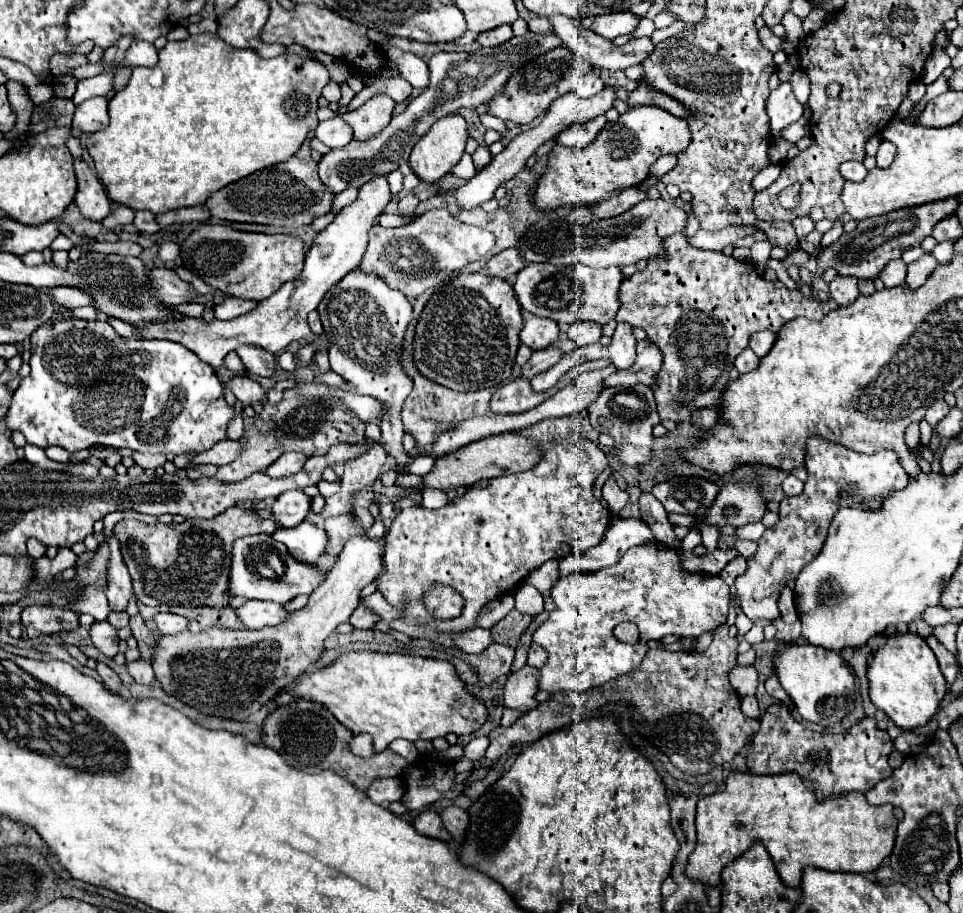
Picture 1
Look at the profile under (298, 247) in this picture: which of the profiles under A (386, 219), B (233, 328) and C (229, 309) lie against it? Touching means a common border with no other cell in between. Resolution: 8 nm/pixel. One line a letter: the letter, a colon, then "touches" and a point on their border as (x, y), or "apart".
A: apart
B: touches (287, 281)
C: touches (246, 298)

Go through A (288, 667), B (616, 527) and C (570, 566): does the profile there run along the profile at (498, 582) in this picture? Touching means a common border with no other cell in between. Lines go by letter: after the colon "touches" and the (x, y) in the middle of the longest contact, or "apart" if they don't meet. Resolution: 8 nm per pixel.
A: touches (382, 564)
B: touches (599, 541)
C: touches (569, 554)

